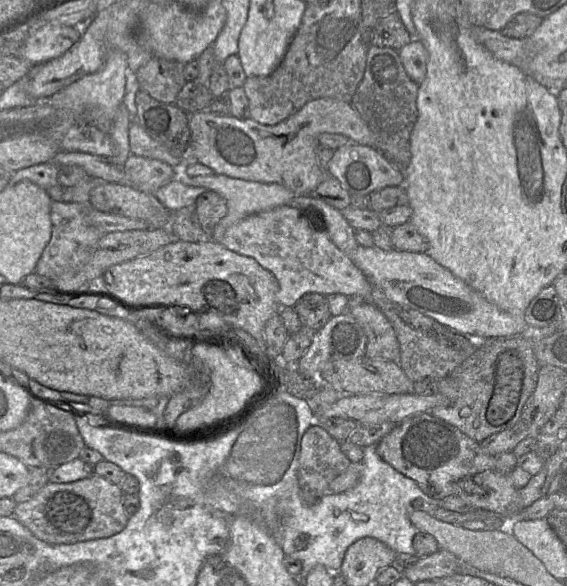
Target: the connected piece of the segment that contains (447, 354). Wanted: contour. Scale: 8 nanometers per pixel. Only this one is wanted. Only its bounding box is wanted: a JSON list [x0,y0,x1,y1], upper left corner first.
[370,286,463,383]

